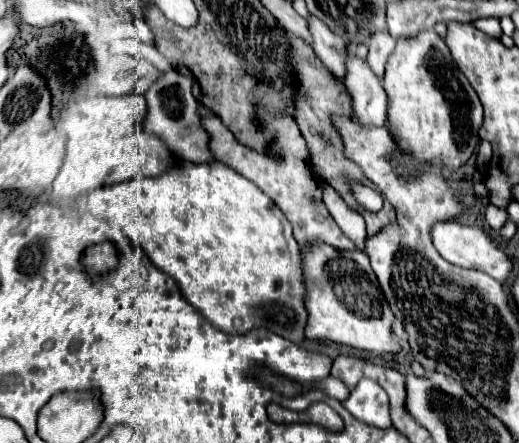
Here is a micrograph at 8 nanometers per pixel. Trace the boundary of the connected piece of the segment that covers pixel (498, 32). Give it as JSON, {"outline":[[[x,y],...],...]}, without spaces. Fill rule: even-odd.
{"outline":[[[482,18],[482,20],[476,20],[472,22],[478,30],[482,30],[484,34],[492,36],[492,38],[500,38],[502,36],[502,28],[500,28],[500,20],[496,18]]]}

